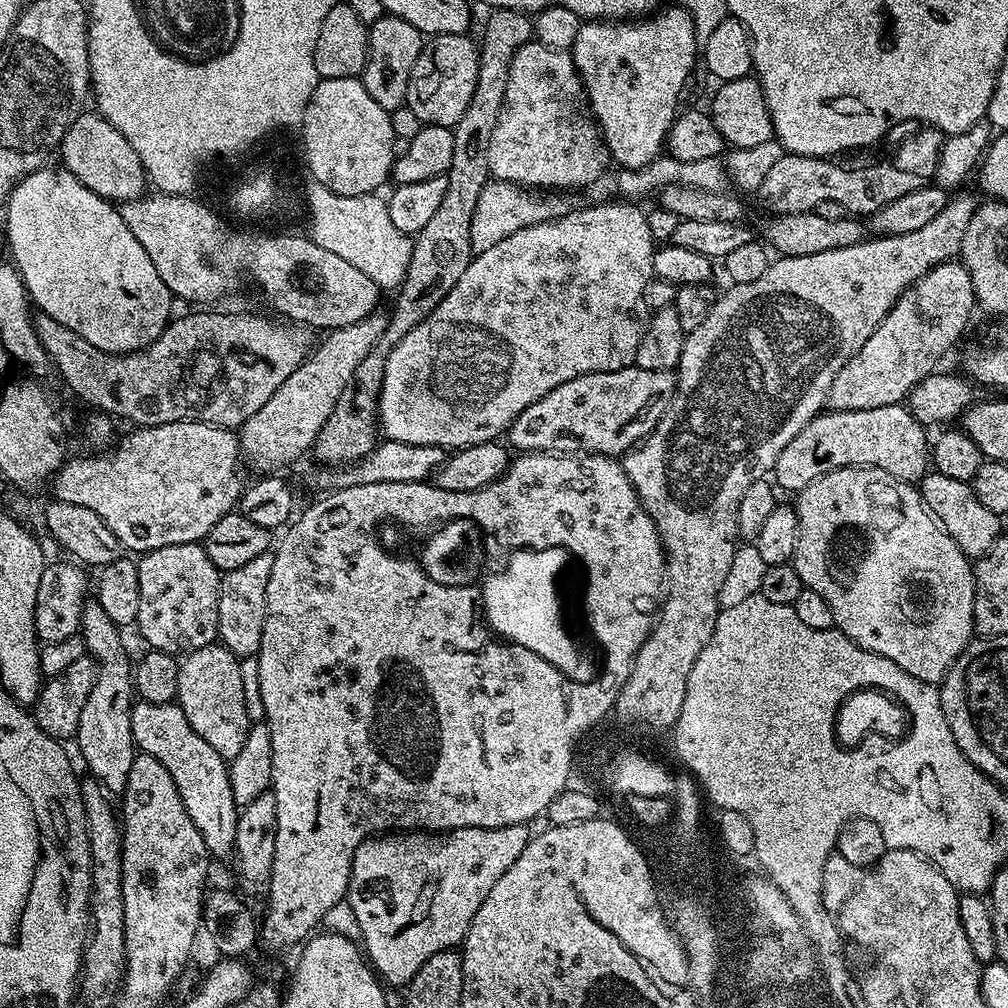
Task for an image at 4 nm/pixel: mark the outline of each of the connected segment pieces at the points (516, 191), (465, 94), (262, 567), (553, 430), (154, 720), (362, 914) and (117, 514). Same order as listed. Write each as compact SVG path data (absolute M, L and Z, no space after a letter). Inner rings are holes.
M493 179L478 194L478 206L474 206L474 218L470 226L473 253L490 250L502 238L510 238L514 230L522 230L526 226L541 224L547 220L557 220L570 211L570 204L560 194L545 194L540 190L529 190L527 187L510 184L507 180Z
M446 34L433 36L425 43L414 70L410 70L410 82L406 90L406 107L418 114L421 125L437 124L443 128L455 128L458 118L466 114L470 98L474 98L474 86L478 86L478 58L480 50L471 35Z
M267 551L238 566L238 570L230 570L220 577L218 640L238 658L255 657L260 649L262 626L266 622L266 582L270 582L270 570L274 570L274 555Z
M635 366L570 378L570 382L562 382L562 386L550 390L550 394L518 414L506 433L507 443L513 449L520 448L516 450L521 453L596 452L599 456L623 457L654 430L674 398L676 382L677 377L671 371L642 370Z
M140 700L133 703L132 738L143 755L158 758L158 762L170 770L186 812L194 826L198 826L198 834L202 834L202 842L206 842L209 853L213 857L231 857L236 842L238 805L234 802L234 790L228 777L229 761L220 756L206 738L197 734L176 702L155 704Z
M514 824L501 828L453 828L442 833L396 830L362 841L358 850L354 850L346 904L352 907L352 916L360 927L363 951L379 979L388 986L406 986L426 958L463 945L478 906L486 902L486 894L494 890L494 882L514 866L529 839L527 824Z
M183 420L153 428L137 427L129 436L121 438L117 448L111 448L104 450L109 452L101 456L73 455L65 459L64 465L50 481L51 495L62 502L94 510L94 514L98 514L98 518L102 518L102 522L114 530L114 538L118 538L121 549L129 553L143 554L162 546L203 541L214 522L237 507L242 491L242 453L235 431L220 428L216 424Z

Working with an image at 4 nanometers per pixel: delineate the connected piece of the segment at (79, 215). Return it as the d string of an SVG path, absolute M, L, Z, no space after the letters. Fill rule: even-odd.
M45 166L36 172L31 172L29 176L25 176L17 184L15 190L8 196L6 211L8 211L8 244L12 247L13 256L11 259L14 261L21 278L24 279L24 287L28 290L31 303L39 311L45 312L47 316L58 322L62 322L62 326L82 334L82 338L86 338L86 342L90 342L90 346L98 346L98 350L106 350L107 352L137 352L139 348L154 343L162 335L173 315L174 297L168 291L166 282L162 282L158 270L154 270L154 262L150 262L150 254L146 254L146 250L142 250L138 238L134 238L134 234L130 234L130 226L126 226L126 222L122 222L120 209L113 201L105 200L103 196L94 194L94 190L90 190L85 184L78 182L78 178L74 174L70 174L67 168Z

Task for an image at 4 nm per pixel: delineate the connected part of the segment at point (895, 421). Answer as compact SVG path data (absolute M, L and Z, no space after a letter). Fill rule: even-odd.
M903 403L874 410L825 410L782 446L774 469L775 487L798 494L811 480L839 468L877 468L916 484L930 468L930 436L924 432L925 425L919 424Z

